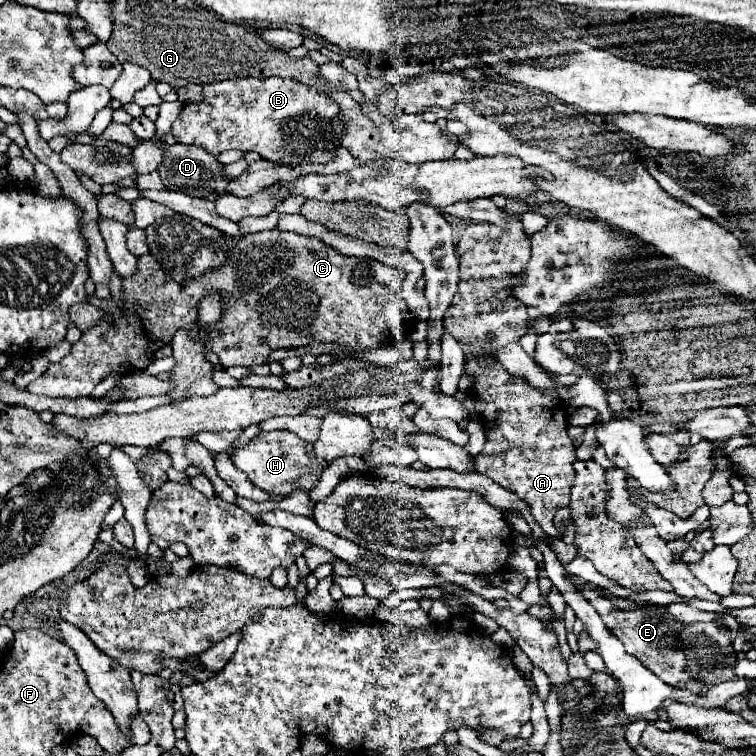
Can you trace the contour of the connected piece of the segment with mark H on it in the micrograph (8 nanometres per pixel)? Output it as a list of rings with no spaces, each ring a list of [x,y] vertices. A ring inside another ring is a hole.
[[[274,430],[274,432],[262,432],[258,436],[254,436],[248,446],[238,448],[234,452],[230,452],[230,460],[236,468],[240,468],[248,480],[262,488],[264,492],[270,494],[280,494],[286,496],[290,494],[290,490],[298,488],[298,484],[302,484],[302,488],[312,490],[316,480],[320,478],[320,470],[326,464],[312,464],[310,452],[308,452],[308,444],[302,442],[294,432],[288,430]]]

